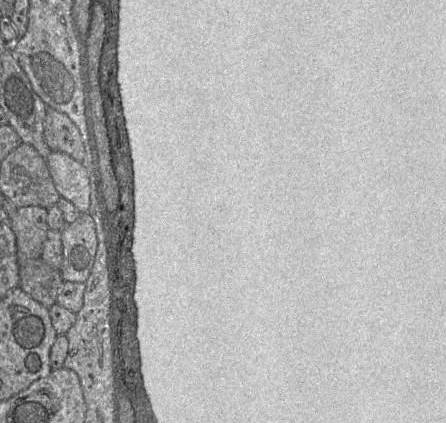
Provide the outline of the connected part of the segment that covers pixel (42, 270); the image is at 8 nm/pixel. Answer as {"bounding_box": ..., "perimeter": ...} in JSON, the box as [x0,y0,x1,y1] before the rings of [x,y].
{"bounding_box":[19,258,64,308],"perimeter":[[[38,258],[21,265],[19,277],[19,287],[31,298],[48,308],[57,304],[57,297],[64,284],[61,269]]]}

